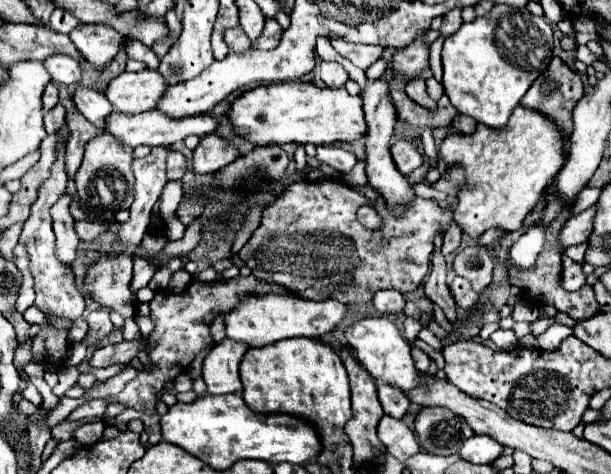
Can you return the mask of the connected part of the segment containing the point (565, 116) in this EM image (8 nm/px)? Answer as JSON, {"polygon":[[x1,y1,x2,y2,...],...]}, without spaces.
{"polygon":[[554,57,550,61,548,69,532,83,530,91,526,91,520,105,526,109,532,109,532,111,536,109,542,115,546,115,550,121,556,123,556,127,562,131,564,139,568,139,570,131,572,131,572,111,582,97,584,97,584,85,582,85,580,77,560,57]]}

